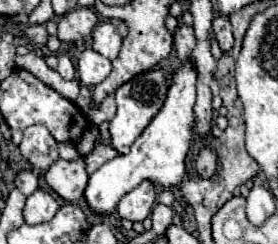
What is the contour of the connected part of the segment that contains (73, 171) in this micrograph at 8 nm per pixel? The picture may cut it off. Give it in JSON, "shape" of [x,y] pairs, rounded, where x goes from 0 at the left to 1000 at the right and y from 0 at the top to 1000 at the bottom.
{"shape":[[[209,652],[173,701],[165,701],[165,750],[194,791],[209,791],[230,824],[273,832],[309,775],[317,750],[317,709],[302,684],[302,652],[273,660],[230,660]]]}

